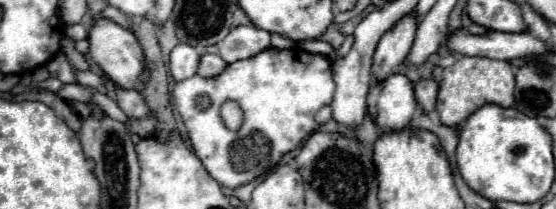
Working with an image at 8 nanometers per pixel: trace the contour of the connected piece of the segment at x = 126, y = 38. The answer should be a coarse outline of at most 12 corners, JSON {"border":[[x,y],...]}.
{"border":[[98,18],[90,54],[122,88],[146,80],[144,52],[120,24]]}

